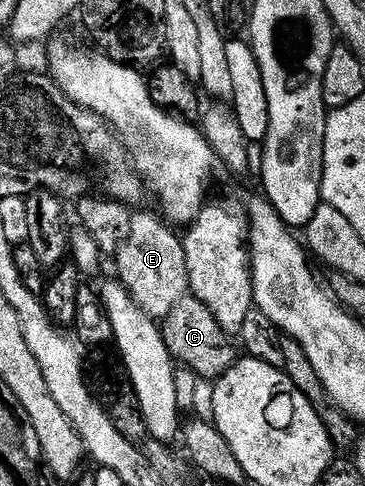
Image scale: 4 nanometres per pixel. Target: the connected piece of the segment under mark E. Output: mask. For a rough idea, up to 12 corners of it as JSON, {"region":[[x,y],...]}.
{"region":[[133,213],[115,277],[154,320],[189,293],[181,235]]}

